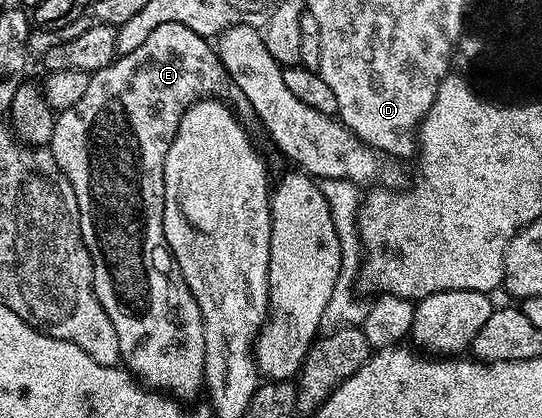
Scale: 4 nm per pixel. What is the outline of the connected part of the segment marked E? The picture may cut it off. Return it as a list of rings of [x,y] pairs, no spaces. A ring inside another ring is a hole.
[[[181,23],[158,25],[158,29],[154,29],[154,33],[150,33],[150,37],[146,37],[146,41],[142,41],[142,45],[134,49],[134,53],[121,55],[113,59],[109,67],[91,72],[85,95],[76,104],[70,105],[70,109],[57,114],[54,137],[50,144],[54,161],[58,161],[62,173],[66,173],[70,185],[74,185],[74,197],[78,197],[82,237],[94,265],[94,293],[98,301],[102,301],[102,309],[106,309],[106,317],[110,317],[114,325],[114,333],[118,333],[120,363],[145,387],[167,393],[177,401],[192,401],[188,399],[194,398],[199,391],[201,394],[204,387],[204,326],[198,301],[194,301],[190,289],[184,284],[182,273],[176,268],[176,259],[164,236],[164,162],[186,109],[205,97],[219,96],[224,83],[226,84],[226,72],[220,63],[220,56],[205,36],[194,33],[194,29],[186,29],[186,25]]]

